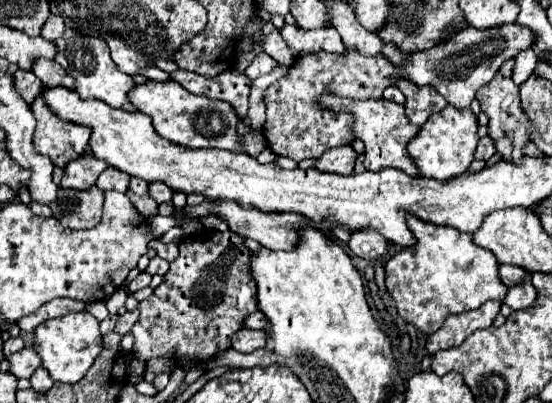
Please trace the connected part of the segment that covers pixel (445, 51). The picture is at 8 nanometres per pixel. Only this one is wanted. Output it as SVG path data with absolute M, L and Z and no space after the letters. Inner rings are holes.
M517 22L491 30L477 30L469 26L455 34L449 42L441 42L431 50L413 54L409 66L405 66L405 74L409 74L409 78L413 78L417 84L435 86L449 104L463 110L469 108L475 92L495 76L501 64L509 58L515 58L521 50L529 48L529 42L533 42L533 34L529 34L529 30L523 26L517 26Z

